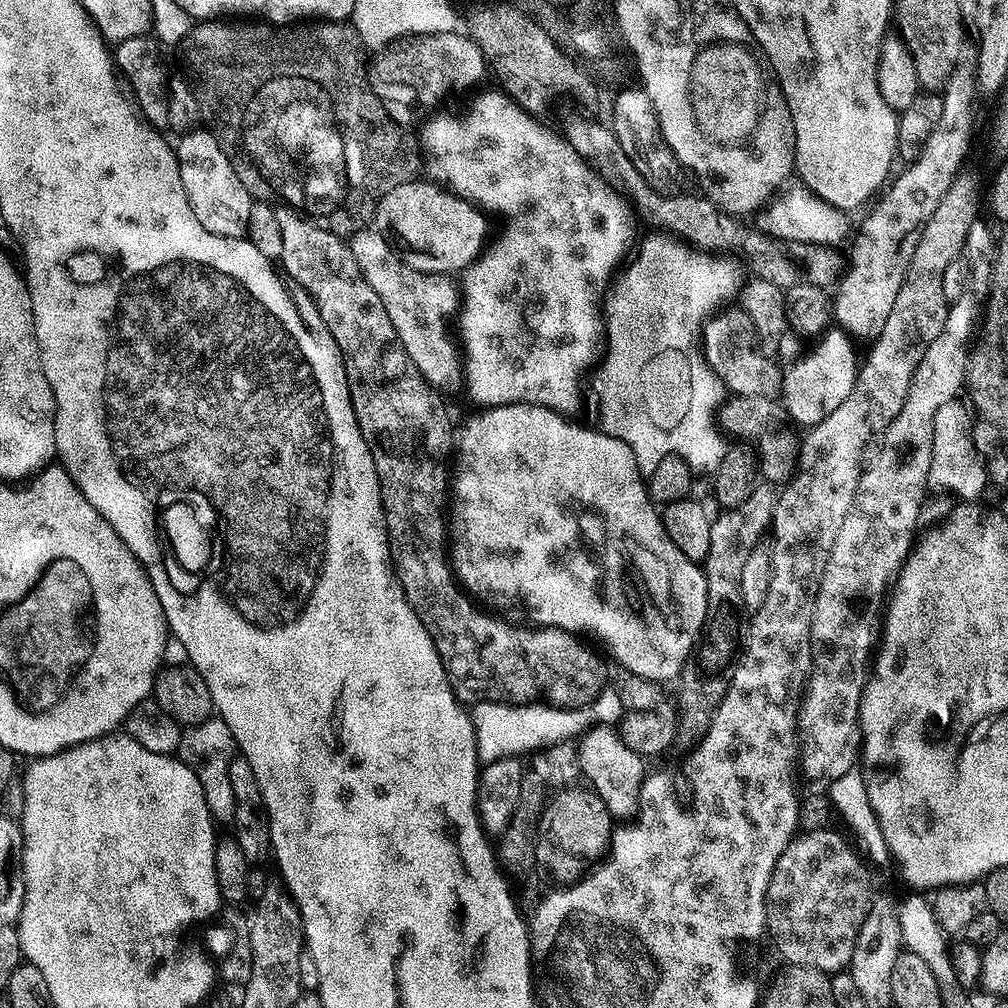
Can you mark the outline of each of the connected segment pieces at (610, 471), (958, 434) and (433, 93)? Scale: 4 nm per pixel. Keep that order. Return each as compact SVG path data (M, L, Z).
M503 404L477 413L454 432L454 467L450 472L450 567L457 581L480 602L485 602L491 596L497 596L500 600L521 600L533 625L561 628L601 640L620 668L642 674L642 678L667 682L676 675L679 677L697 647L704 621L708 618L706 578L703 567L697 561L686 558L686 554L682 554L682 550L670 542L661 513L648 495L645 477L638 470L634 450L610 434L595 427L583 428L565 413L555 412L541 404Z
M957 398L946 402L934 414L934 442L932 443L932 461L930 462L929 489L945 488L960 502L976 502L984 492L984 483L990 477L980 453L972 441L973 413L963 399Z
M459 31L454 32L443 32L442 34L438 34L437 36L414 36L411 38L405 38L399 42L393 43L391 46L385 47L383 51L379 53L380 56L377 58L375 57L374 60L374 76L377 81L378 79L381 80L384 84L401 84L404 88L413 88L414 91L416 91L416 100L420 104L432 104L435 102L436 99L439 98L439 96L444 96L447 94L447 92L460 92L463 90L463 88L472 88L475 86L476 83L479 82L480 79L484 76L484 71L487 73L490 68L489 61L486 59L484 60L484 52L479 43L475 39L472 38L472 36L468 34L463 34L463 36L460 36L461 33Z

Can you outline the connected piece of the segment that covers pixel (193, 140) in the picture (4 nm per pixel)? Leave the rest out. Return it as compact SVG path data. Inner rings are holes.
M189 130L179 140L180 145L177 143L174 151L182 186L186 190L190 210L194 210L194 218L198 218L198 222L202 222L210 234L226 238L247 237L254 197L248 193L246 186L242 186L242 178L238 178L222 146L218 146L212 133L207 130Z

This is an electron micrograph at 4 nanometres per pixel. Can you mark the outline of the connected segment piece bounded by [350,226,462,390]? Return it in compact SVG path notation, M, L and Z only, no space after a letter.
M369 226L360 232L356 232L350 238L350 247L366 282L374 286L378 298L382 298L382 306L386 306L386 314L390 314L390 322L394 322L394 330L414 366L424 375L426 380L437 390L452 388L459 385L462 380L462 352L457 341L448 337L448 319L457 315L462 304L462 293L455 279L444 274L429 274L414 270L396 251L390 243L387 235L375 227Z

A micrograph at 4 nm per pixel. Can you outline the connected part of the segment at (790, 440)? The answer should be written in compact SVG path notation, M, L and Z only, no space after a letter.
M729 395L720 405L718 424L729 437L737 436L737 441L754 443L754 451L758 457L758 472L764 476L769 485L783 486L796 474L800 462L801 437L795 436L788 429L790 417L783 403L766 396L737 396Z

